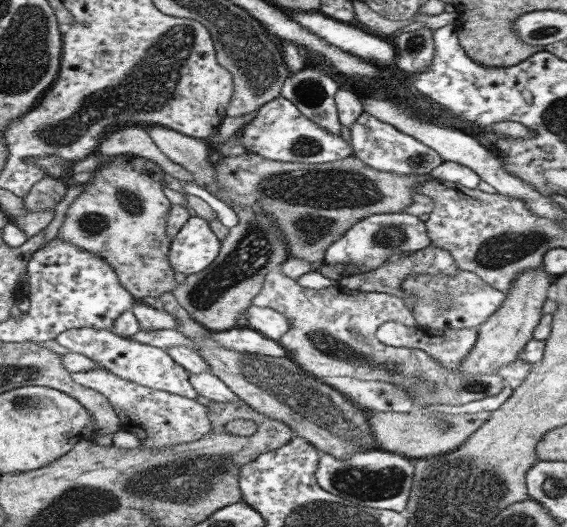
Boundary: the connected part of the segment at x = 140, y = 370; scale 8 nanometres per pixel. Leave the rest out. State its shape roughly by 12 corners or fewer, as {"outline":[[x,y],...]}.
{"outline":[[99,328],[55,340],[100,369],[195,401],[187,370],[163,348]]}

